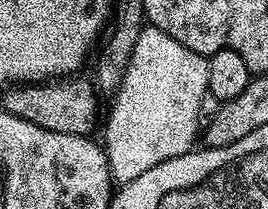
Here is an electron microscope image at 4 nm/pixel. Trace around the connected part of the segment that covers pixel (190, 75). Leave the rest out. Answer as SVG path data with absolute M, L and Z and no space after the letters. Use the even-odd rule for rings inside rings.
M143 26L136 46L132 46L122 80L113 93L114 106L106 122L104 147L113 183L130 184L132 178L140 178L140 174L152 170L152 166L160 166L160 162L168 162L168 158L180 158L180 154L191 151L195 147L194 139L200 136L198 115L202 112L202 103L208 100L209 91L207 57L196 54L196 50L188 50L188 46L180 46L180 42L168 38L164 30Z

